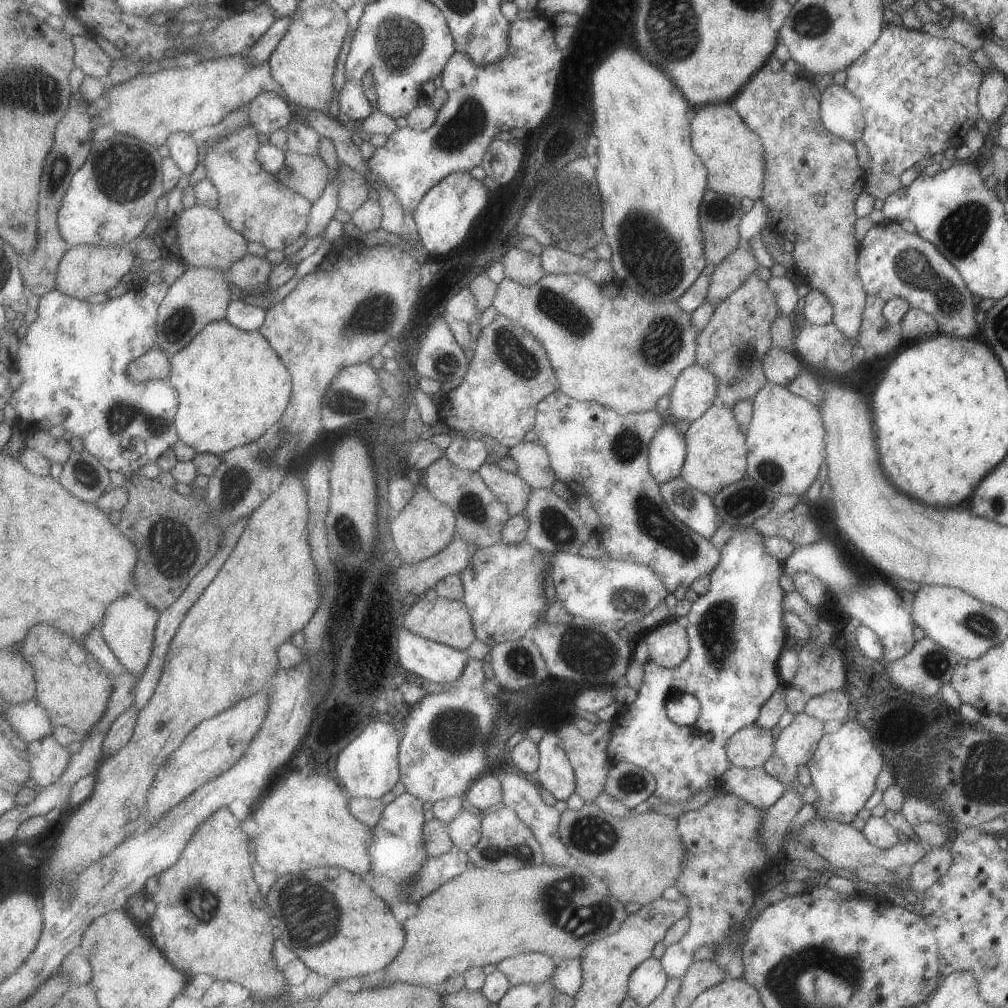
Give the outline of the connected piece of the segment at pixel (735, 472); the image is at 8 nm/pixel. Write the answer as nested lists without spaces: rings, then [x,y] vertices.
[[[711,405],[699,418],[692,420],[684,433],[686,455],[680,470],[680,477],[693,489],[712,497],[720,488],[746,477],[746,433],[734,419],[731,407]]]

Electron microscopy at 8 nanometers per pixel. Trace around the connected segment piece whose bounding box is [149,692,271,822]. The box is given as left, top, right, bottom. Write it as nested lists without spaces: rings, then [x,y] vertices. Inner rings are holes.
[[[259,692],[235,708],[215,716],[213,720],[205,720],[195,728],[186,742],[170,757],[170,760],[158,772],[159,780],[155,780],[155,788],[151,790],[149,812],[151,820],[159,820],[163,814],[179,806],[187,796],[199,790],[213,780],[219,779],[224,773],[231,771],[248,752],[254,739],[266,724],[269,714],[269,696],[267,692]]]

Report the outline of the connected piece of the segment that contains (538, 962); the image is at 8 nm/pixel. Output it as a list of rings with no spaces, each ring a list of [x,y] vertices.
[[[526,952],[504,958],[496,969],[507,977],[510,985],[540,983],[552,974],[556,962],[549,955]]]

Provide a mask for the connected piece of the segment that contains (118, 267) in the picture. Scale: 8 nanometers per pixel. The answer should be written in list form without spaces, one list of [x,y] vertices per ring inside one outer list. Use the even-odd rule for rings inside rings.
[[[79,245],[63,257],[58,274],[58,289],[66,295],[85,300],[93,294],[109,292],[127,272],[133,272],[136,256],[130,245],[108,249],[99,245]]]

